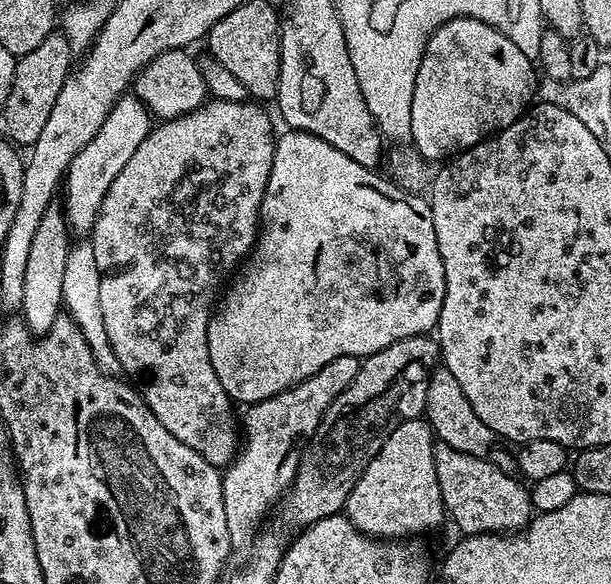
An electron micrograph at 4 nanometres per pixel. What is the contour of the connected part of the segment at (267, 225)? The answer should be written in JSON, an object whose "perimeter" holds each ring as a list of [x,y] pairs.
{"perimeter":[[[285,130],[282,136],[280,133],[276,137],[271,178],[267,178],[267,190],[263,194],[261,203],[255,251],[240,269],[242,272],[237,284],[228,285],[230,288],[229,293],[227,293],[228,288],[224,293],[225,301],[223,296],[209,321],[207,342],[211,354],[211,366],[215,366],[215,374],[219,374],[219,382],[223,382],[223,390],[229,395],[230,401],[237,403],[238,400],[241,406],[257,404],[261,400],[284,392],[286,388],[293,387],[300,380],[306,380],[311,374],[327,366],[327,362],[335,362],[335,358],[344,356],[364,358],[403,338],[423,336],[436,329],[439,310],[443,306],[445,275],[443,258],[439,254],[439,242],[435,242],[435,222],[430,201],[424,195],[404,192],[392,179],[384,180],[383,177],[376,176],[377,174],[372,168],[359,166],[355,158],[347,158],[343,150],[335,150],[335,146],[323,142],[323,138],[310,132]]]}

